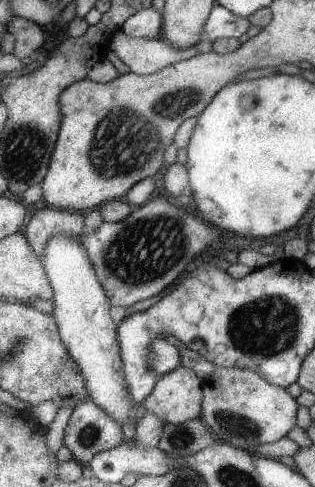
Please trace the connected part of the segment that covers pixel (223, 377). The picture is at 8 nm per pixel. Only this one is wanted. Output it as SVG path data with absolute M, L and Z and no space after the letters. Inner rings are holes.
M216 367L214 372L205 378L203 391L201 418L220 440L232 446L250 451L254 446L284 438L297 425L298 399L293 398L285 388L268 382L254 370Z

